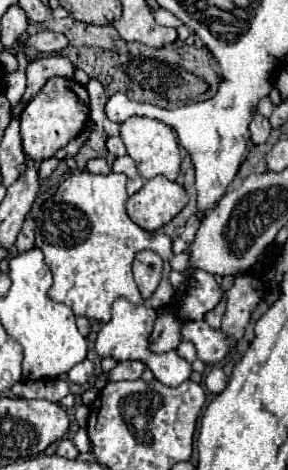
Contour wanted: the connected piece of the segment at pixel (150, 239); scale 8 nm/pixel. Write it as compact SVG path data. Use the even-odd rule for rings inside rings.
M90 171L74 173L58 187L54 197L56 197L56 205L50 205L50 199L42 205L44 217L42 217L42 225L36 229L36 247L44 253L44 261L50 267L52 277L54 277L54 285L48 293L52 301L72 307L76 315L92 317L92 319L106 323L110 321L110 307L116 297L126 297L128 301L136 305L148 303L152 309L162 309L162 305L168 305L174 299L174 287L168 281L168 273L170 273L168 261L172 259L172 251L170 251L172 239L166 235L148 233L130 221L130 217L126 215L126 207L124 207L128 193L126 193L126 177L122 173L108 173L108 175L96 175ZM142 249L152 249L164 259L162 281L148 301L140 297L138 287L132 277L132 259Z

